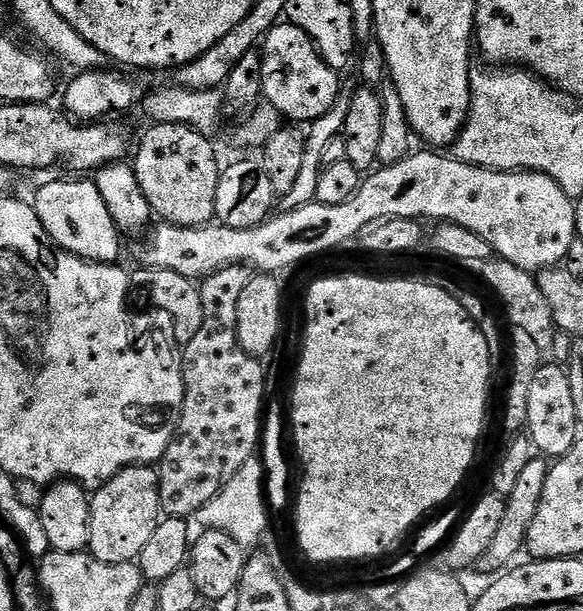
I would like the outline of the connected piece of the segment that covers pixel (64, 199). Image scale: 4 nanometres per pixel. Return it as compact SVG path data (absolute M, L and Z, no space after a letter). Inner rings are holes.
M72 178L76 180L52 180L36 192L34 207L46 234L50 234L56 247L66 250L83 260L93 260L95 264L115 264L121 258L120 239L122 233L117 228L95 179Z

